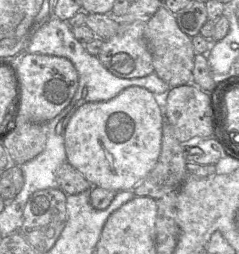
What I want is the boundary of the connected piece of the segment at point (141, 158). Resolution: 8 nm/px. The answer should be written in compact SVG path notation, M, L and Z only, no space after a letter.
M130 86L109 101L87 102L70 118L64 131L66 162L93 186L112 191L132 190L155 167L162 142L163 110L155 96L140 86Z

